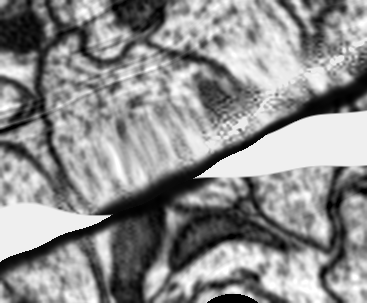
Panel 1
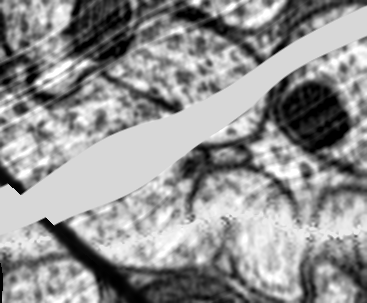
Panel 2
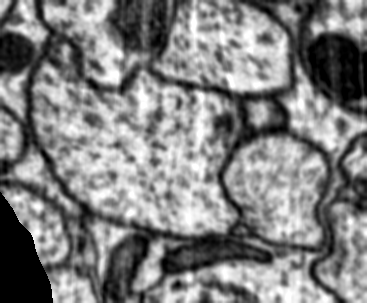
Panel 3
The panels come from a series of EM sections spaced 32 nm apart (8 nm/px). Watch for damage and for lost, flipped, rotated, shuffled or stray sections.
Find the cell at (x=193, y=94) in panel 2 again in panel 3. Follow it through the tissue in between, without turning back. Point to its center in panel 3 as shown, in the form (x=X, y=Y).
(x=231, y=48)

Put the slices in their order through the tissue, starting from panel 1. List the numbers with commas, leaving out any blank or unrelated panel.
1, 2, 3

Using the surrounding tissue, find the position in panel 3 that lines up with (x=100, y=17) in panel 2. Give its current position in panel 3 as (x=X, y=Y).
(x=144, y=8)

